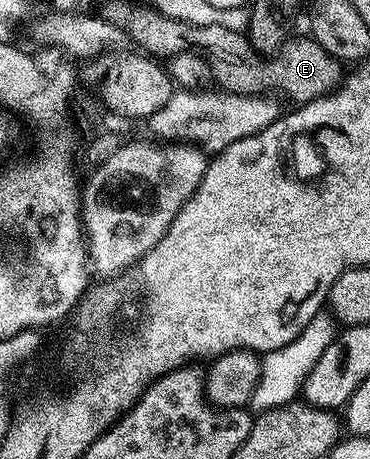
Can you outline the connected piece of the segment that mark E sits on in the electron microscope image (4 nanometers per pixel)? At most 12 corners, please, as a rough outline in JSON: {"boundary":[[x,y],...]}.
{"boundary":[[164,17],[127,24],[169,55],[200,49],[220,90],[328,97],[342,60],[312,37],[262,57],[223,25],[190,27]]}

